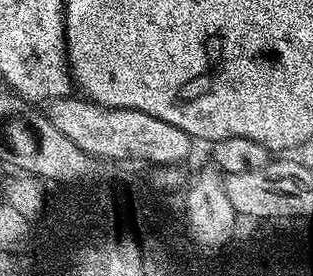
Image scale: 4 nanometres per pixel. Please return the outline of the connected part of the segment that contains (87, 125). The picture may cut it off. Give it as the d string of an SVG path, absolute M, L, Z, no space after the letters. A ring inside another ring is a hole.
M65 98L51 101L47 105L46 118L70 138L70 142L82 146L88 154L101 156L104 160L117 162L141 162L149 160L149 165L185 163L184 159L192 152L194 141L186 134L186 130L178 130L178 126L170 126L170 122L162 122L162 118L154 118L150 114L142 114L142 110L133 108L105 108L87 98L72 100Z

